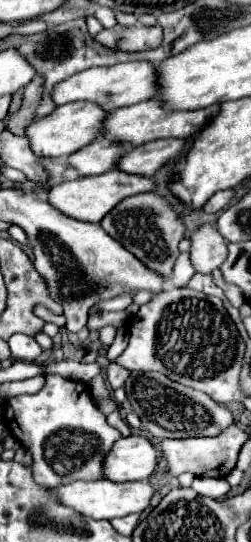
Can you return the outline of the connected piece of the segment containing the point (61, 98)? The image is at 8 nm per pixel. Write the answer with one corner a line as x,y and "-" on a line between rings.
130,61
130,63
118,63
112,67
92,67
84,73
76,73
52,89
52,101
56,105
72,103
72,101
92,101
96,105
104,103
104,111
112,111
126,105
136,105
140,101
146,101
156,95
156,71
154,65
148,61

